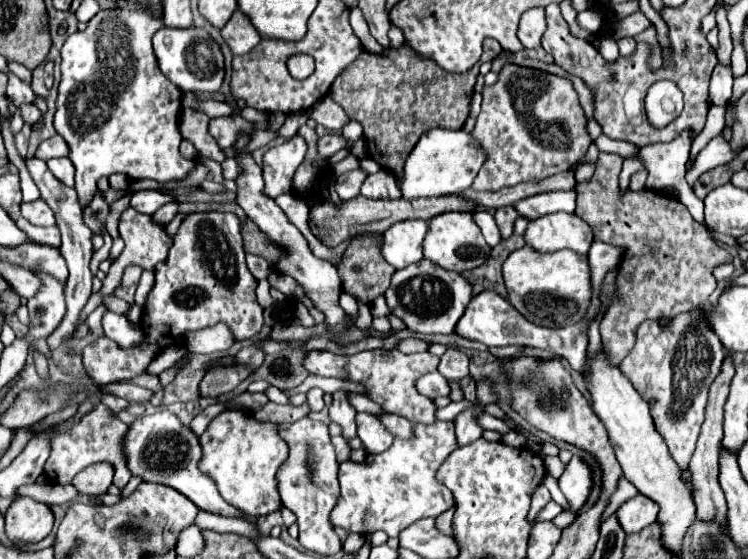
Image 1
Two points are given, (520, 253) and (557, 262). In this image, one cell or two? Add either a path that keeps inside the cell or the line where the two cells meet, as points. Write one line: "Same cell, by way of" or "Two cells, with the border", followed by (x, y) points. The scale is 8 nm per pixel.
Same cell, by way of (538, 269)

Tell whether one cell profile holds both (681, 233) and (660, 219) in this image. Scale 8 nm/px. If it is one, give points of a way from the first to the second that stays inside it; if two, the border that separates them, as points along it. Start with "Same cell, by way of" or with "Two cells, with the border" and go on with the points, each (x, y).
Same cell, by way of (672, 234)

